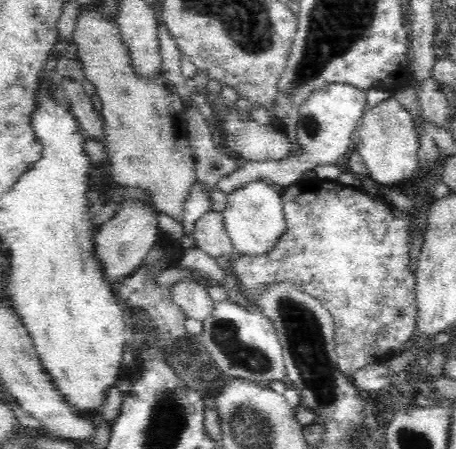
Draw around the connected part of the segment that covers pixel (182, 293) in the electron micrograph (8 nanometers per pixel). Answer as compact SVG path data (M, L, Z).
M180 278L171 286L172 301L182 308L186 316L206 320L214 310L214 301L208 295L206 285L192 278Z

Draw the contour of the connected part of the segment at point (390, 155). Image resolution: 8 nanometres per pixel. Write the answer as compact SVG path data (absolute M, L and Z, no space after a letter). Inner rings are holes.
M392 96L372 107L368 106L361 119L362 124L357 130L360 137L357 152L366 163L366 176L379 185L396 184L415 176L420 164L420 135L415 119L399 99Z

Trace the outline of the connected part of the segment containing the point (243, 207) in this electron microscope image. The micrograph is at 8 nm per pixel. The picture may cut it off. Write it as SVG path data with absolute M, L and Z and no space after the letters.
M257 180L250 181L227 196L223 221L232 241L235 259L267 255L279 243L281 236L287 231L281 193L272 189L267 181Z

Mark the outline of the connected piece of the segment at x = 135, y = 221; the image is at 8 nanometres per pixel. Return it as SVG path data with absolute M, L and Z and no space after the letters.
M139 198L126 200L121 204L120 211L111 219L101 224L95 238L95 253L103 264L107 280L115 285L117 278L128 277L143 264L148 252L160 240L160 229L156 217L158 212L152 203Z

